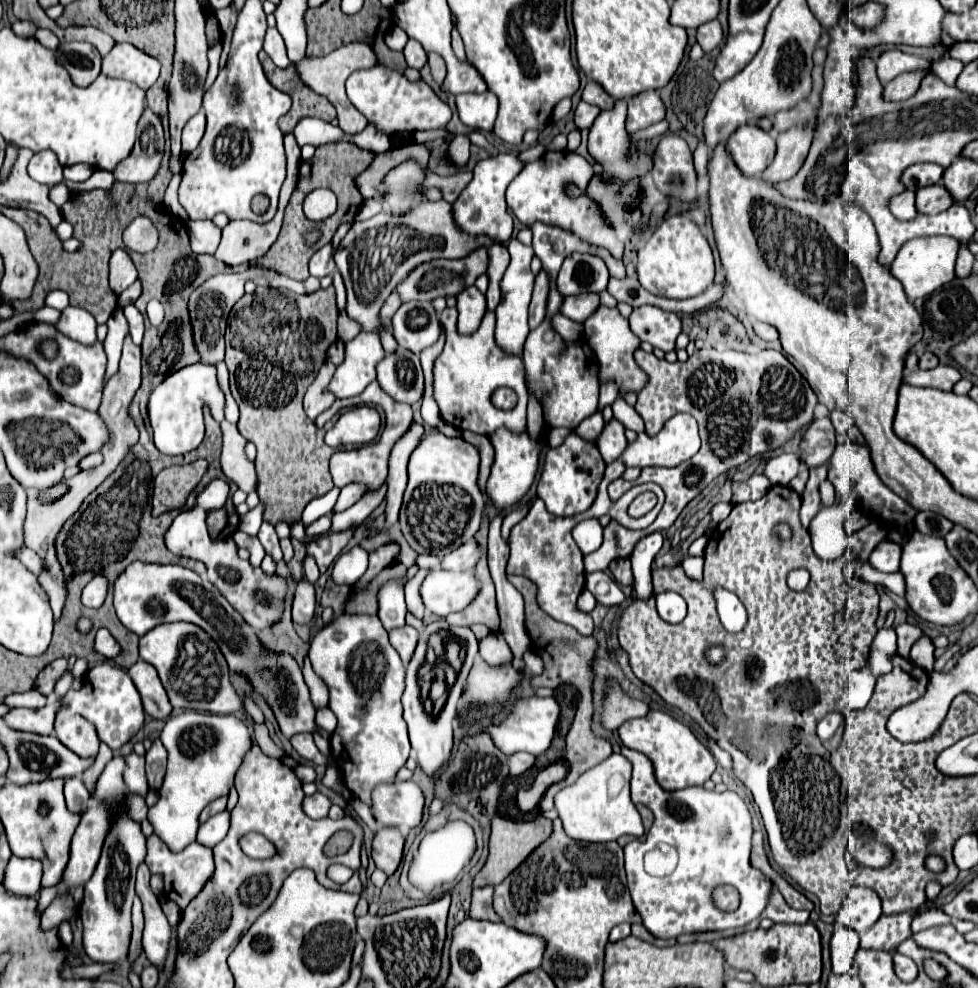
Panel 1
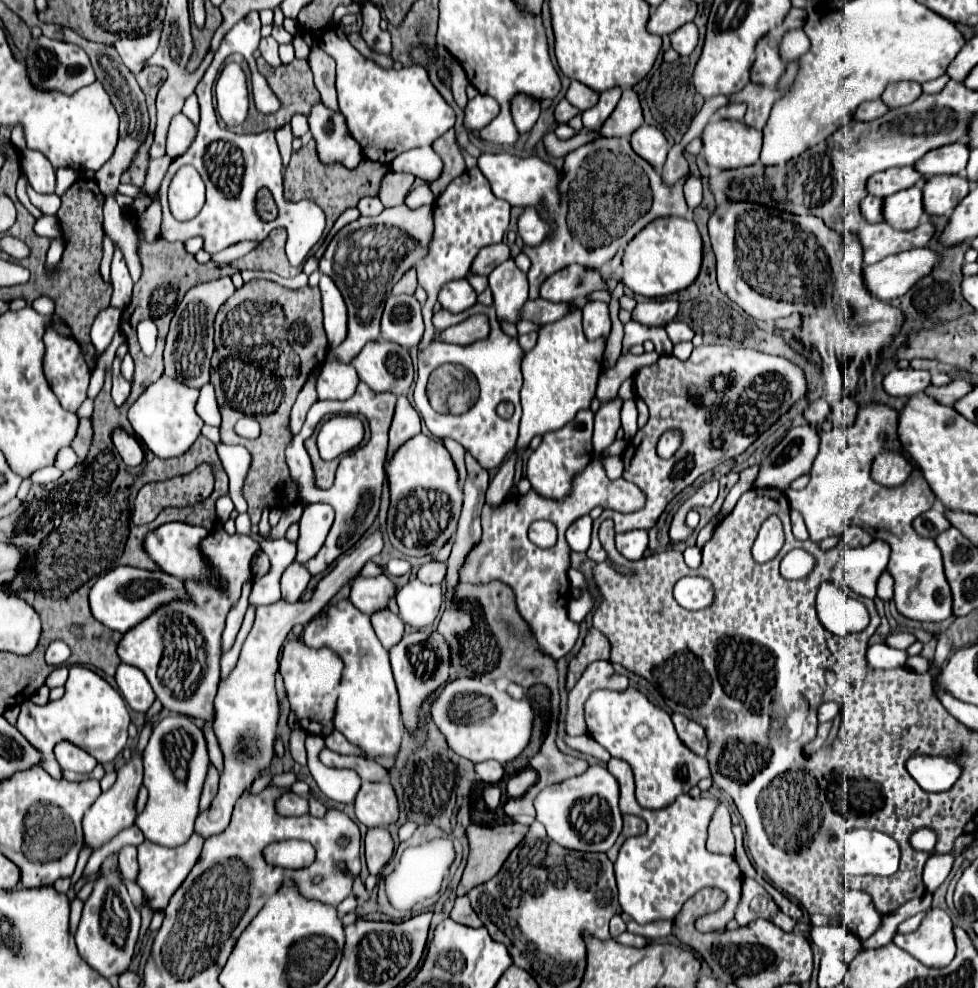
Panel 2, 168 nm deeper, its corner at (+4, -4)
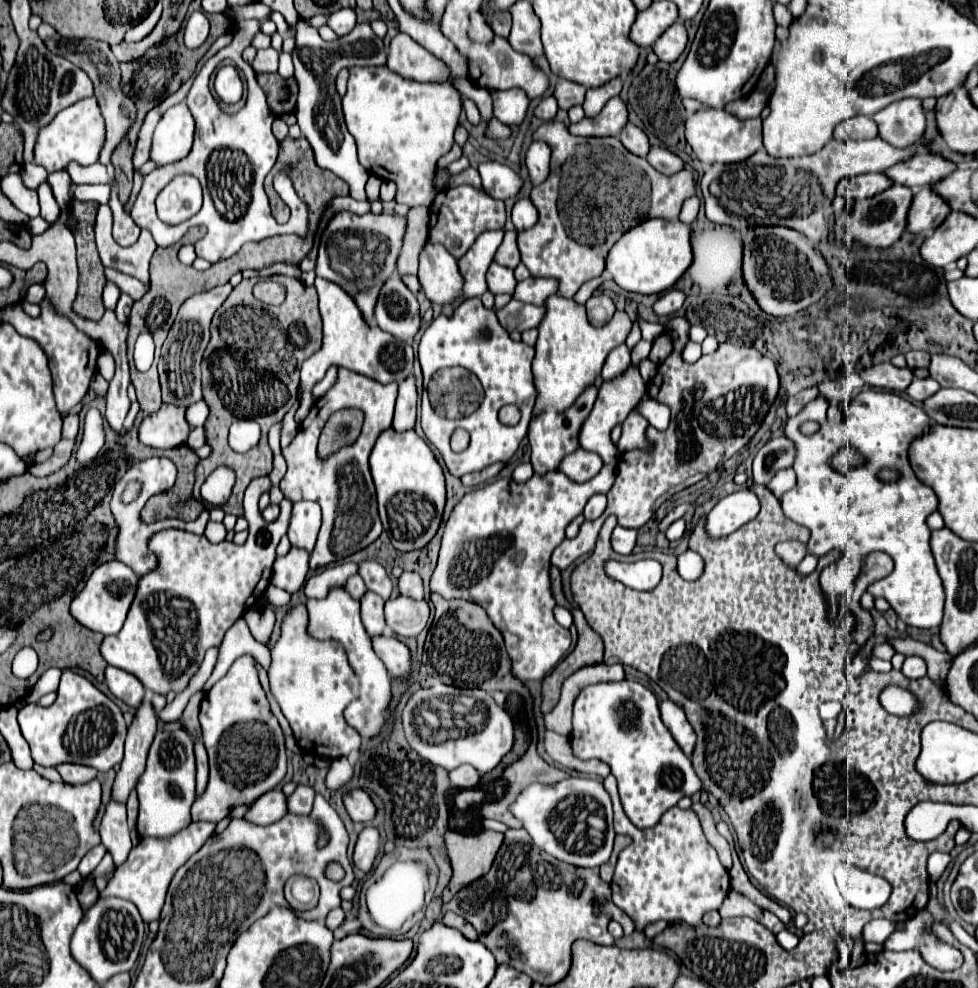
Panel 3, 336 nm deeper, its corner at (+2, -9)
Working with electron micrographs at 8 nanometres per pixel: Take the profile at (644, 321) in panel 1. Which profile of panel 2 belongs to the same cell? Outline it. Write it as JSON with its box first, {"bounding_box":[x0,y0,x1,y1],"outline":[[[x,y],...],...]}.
{"bounding_box":[632,300,678,326],"outline":[[[646,300],[638,304],[632,312],[632,318],[648,326],[666,326],[678,312],[676,300]]]}

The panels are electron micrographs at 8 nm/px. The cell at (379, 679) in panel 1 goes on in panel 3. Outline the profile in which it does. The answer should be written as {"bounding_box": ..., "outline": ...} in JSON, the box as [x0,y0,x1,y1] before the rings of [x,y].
{"bounding_box":[306,589,392,739],"outline":[[[332,589],[328,593],[328,597],[322,601],[310,599],[308,613],[310,613],[310,621],[308,621],[308,629],[306,629],[308,635],[318,641],[326,641],[326,639],[338,641],[346,649],[348,661],[360,679],[360,695],[344,711],[346,723],[350,727],[354,727],[362,735],[362,739],[378,737],[382,733],[382,729],[386,727],[386,711],[392,703],[392,685],[390,685],[390,675],[388,675],[382,659],[374,653],[370,635],[366,633],[366,629],[362,625],[360,603],[356,603],[348,595],[346,589]]]}

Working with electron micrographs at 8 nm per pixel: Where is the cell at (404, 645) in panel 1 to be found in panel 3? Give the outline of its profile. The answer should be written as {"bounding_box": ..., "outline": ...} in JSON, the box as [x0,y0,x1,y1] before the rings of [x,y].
{"bounding_box":[360,591,388,637],"outline":[[[368,591],[364,595],[364,599],[360,599],[362,605],[362,623],[368,631],[370,637],[376,635],[386,635],[388,625],[386,625],[386,617],[384,617],[384,599],[372,591]]]}

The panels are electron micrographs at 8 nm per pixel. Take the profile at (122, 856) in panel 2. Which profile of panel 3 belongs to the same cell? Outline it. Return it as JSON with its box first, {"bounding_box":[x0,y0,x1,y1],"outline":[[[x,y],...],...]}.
{"bounding_box":[100,801,132,865],"outline":[[[110,801],[100,825],[100,837],[102,843],[106,845],[108,853],[114,857],[116,865],[126,863],[130,851],[132,851],[132,841],[130,841],[130,831],[126,823],[126,805],[120,805],[116,801]]]}

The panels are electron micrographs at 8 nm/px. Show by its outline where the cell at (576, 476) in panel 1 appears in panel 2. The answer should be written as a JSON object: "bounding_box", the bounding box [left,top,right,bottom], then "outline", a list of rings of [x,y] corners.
{"bounding_box":[526,410,592,500],"outline":[[[580,410],[574,422],[568,422],[562,430],[542,436],[540,446],[532,452],[526,464],[526,478],[538,494],[554,500],[564,498],[570,492],[572,476],[582,472],[592,462],[592,420],[592,410]]]}

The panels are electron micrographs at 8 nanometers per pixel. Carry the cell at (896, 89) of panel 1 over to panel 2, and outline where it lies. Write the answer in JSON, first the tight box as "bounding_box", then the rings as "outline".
{"bounding_box":[854,100,888,122],"outline":[[[880,100],[864,102],[864,104],[858,106],[858,110],[854,112],[854,120],[870,122],[872,118],[880,118],[880,116],[884,116],[884,112],[888,112],[888,108],[886,108],[884,102],[880,102]]]}

